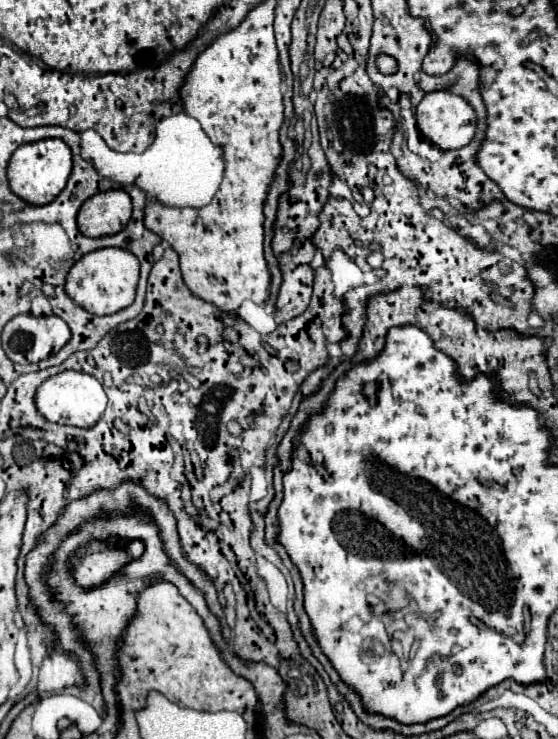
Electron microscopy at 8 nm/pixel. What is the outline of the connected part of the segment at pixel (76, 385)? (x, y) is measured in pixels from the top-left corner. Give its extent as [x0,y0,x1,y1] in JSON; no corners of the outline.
[36,371,108,429]

